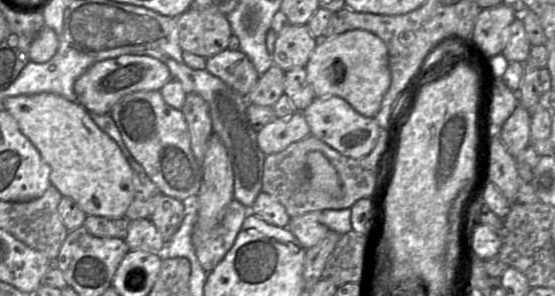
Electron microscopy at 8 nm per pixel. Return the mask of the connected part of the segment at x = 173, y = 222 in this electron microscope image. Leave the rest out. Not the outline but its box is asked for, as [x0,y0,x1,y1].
[149,195,184,242]

